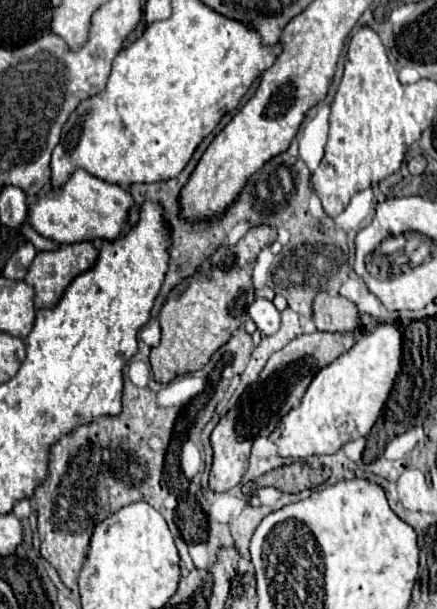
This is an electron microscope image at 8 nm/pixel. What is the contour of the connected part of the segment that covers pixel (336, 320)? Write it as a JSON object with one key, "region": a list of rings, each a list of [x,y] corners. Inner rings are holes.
{"region":[[[318,292],[312,304],[314,322],[318,330],[324,332],[350,332],[358,326],[358,310],[356,304],[336,294]]]}

